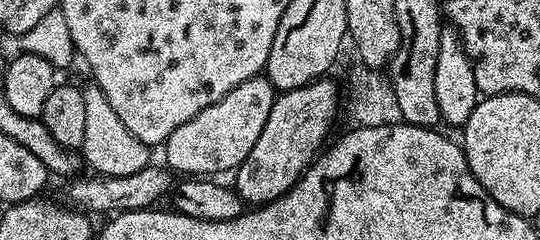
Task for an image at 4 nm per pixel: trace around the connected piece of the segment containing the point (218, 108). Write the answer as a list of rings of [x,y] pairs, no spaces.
[[[264,74],[243,81],[243,85],[235,85],[227,97],[215,101],[215,105],[207,105],[207,109],[191,117],[191,121],[183,121],[183,125],[165,139],[164,162],[174,172],[182,171],[180,174],[185,177],[213,177],[216,171],[227,170],[229,163],[231,167],[245,159],[255,141],[259,141],[259,133],[263,133],[263,125],[267,125],[267,113],[271,113],[274,98],[271,81]]]

